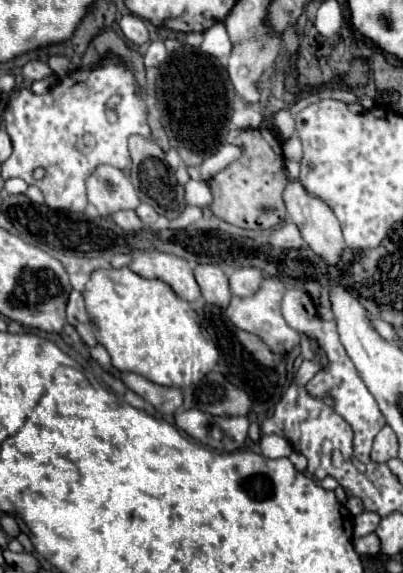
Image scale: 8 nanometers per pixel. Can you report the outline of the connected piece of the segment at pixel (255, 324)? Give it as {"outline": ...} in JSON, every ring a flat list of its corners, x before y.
{"outline":[[265,278,263,284,261,284,261,290,257,294,249,296,249,298,233,296,229,308,225,310,227,318,237,328,259,336,271,348,271,352,279,354,279,356,289,354,299,344,299,334,281,316,281,298,283,298,283,294,285,294,285,286,277,278]]}

